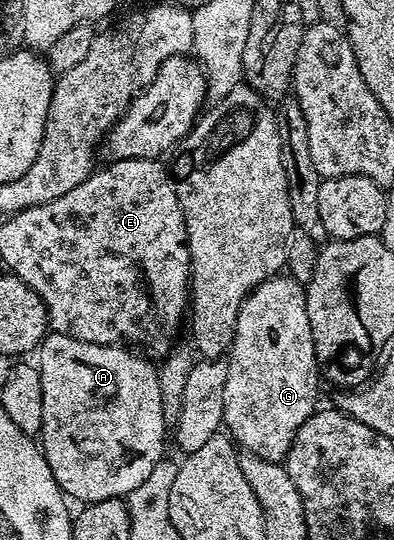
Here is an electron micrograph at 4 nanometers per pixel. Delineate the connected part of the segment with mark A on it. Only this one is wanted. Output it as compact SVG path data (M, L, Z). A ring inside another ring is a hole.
M47 332L42 344L36 350L36 368L40 375L40 387L44 395L44 432L40 437L40 448L43 455L48 459L48 467L52 467L52 475L62 486L62 492L67 498L78 500L78 503L89 503L93 500L103 501L113 497L122 499L129 495L140 483L148 478L152 469L156 467L158 461L163 460L162 445L158 442L158 433L165 431L168 421L160 415L161 391L159 370L153 360L147 359L141 352L131 351L122 345L97 345L80 341L75 337L60 335L59 333Z

